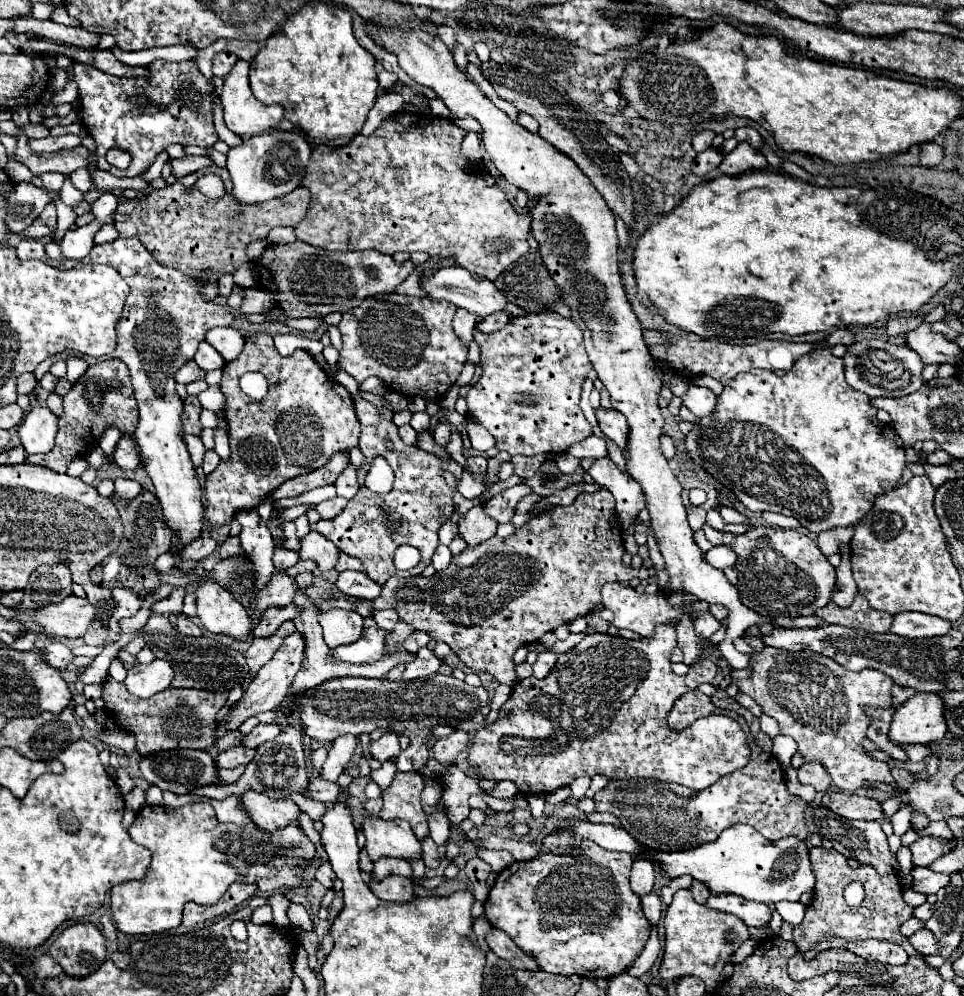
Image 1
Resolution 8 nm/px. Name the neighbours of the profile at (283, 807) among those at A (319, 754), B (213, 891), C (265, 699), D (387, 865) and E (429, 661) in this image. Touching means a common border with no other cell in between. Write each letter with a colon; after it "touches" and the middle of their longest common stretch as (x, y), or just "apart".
A: apart
B: touches (273, 830)
C: apart
D: apart
E: apart

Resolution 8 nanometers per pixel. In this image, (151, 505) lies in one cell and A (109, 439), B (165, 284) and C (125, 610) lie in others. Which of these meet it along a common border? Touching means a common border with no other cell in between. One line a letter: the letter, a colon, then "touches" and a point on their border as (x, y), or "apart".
A: apart
B: touches (162, 513)
C: touches (129, 590)

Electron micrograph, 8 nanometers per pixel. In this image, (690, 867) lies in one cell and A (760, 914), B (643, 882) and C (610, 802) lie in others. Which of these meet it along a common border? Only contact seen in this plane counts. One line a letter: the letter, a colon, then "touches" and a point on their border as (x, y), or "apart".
A: touches (742, 898)
B: touches (645, 858)
C: touches (721, 832)

